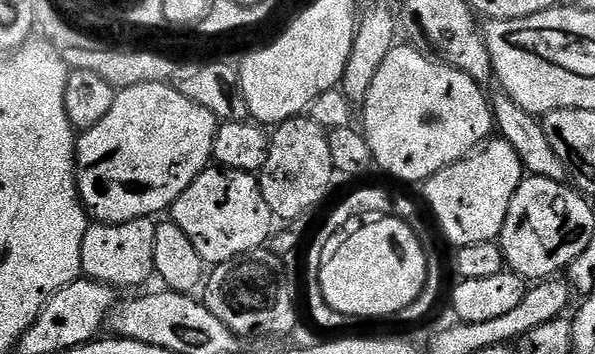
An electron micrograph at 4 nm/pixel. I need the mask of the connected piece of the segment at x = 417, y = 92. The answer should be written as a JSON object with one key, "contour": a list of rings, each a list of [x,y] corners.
{"contour":[[[410,43],[396,44],[389,55],[385,55],[385,63],[377,67],[373,87],[369,87],[369,95],[361,106],[361,132],[369,143],[372,162],[399,181],[425,183],[445,167],[470,157],[493,133],[493,105],[479,89],[482,89],[480,82],[474,81],[460,69],[432,59]]]}

